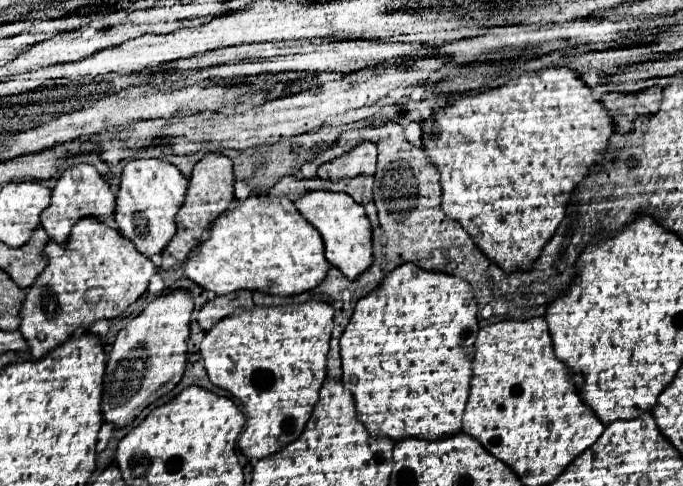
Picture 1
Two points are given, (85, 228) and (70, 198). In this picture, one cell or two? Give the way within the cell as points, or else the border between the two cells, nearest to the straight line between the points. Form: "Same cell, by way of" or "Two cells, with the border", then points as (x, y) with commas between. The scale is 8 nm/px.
Two cells, with the border (51, 240), (58, 243), (58, 245), (66, 246), (72, 227), (80, 219), (86, 217), (98, 219), (101, 222), (108, 222)

